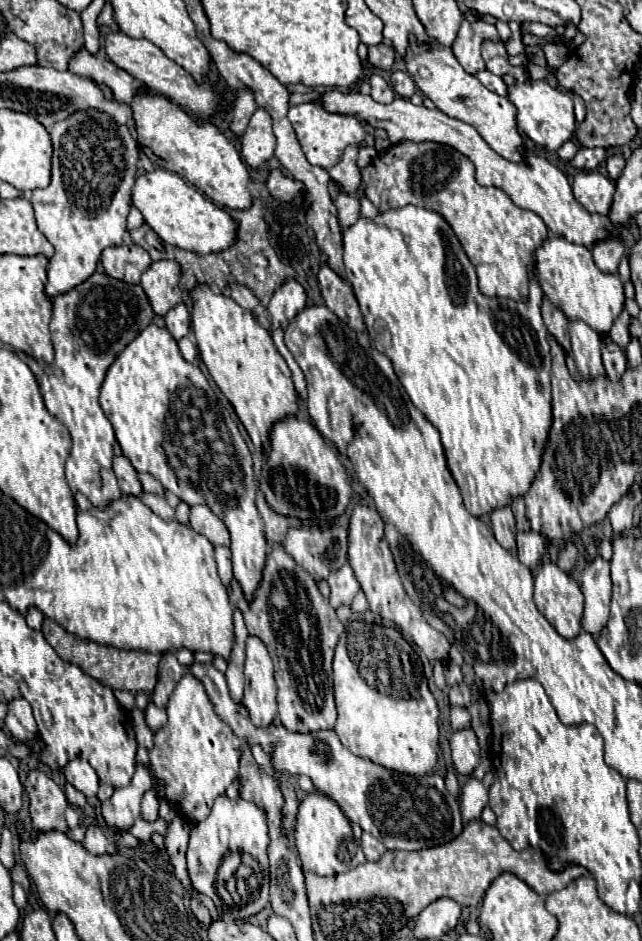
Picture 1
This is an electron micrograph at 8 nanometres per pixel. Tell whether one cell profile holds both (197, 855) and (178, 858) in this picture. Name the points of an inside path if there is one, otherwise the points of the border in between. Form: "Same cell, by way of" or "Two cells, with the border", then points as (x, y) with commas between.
Two cells, with the border (192, 824), (190, 841), (186, 852), (188, 874), (194, 890), (198, 890), (198, 892), (202, 892), (209, 899), (212, 899), (218, 910), (221, 911)

